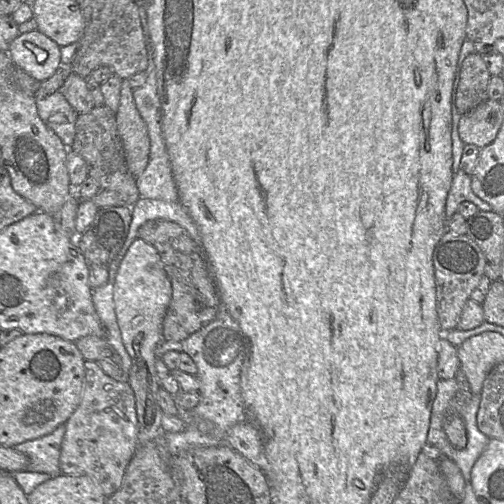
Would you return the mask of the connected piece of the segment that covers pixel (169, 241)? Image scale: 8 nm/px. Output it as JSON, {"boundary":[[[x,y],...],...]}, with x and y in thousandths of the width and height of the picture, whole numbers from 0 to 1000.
{"boundary":[[[373,421],[365,433],[369,446],[341,437],[300,437],[274,454],[272,470],[300,484],[315,502],[325,536],[339,560],[341,589],[321,641],[323,675],[355,679],[425,635],[438,615],[433,579],[417,538],[395,454]]]}

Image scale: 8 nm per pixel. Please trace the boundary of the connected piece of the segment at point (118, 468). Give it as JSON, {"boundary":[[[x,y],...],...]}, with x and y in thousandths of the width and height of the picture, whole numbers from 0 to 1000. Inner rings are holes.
{"boundary":[[[169,714],[161,796],[131,835],[121,881],[123,940],[177,944],[214,988],[240,964],[272,893],[274,831],[266,778],[254,756],[232,756],[204,738],[194,718]]]}

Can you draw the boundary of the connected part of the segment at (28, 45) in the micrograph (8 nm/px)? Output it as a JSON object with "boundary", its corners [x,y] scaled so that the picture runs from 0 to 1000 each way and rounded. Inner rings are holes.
{"boundary":[[[73,60],[38,67],[16,107],[32,131],[77,163],[99,155],[121,125],[119,91]]]}

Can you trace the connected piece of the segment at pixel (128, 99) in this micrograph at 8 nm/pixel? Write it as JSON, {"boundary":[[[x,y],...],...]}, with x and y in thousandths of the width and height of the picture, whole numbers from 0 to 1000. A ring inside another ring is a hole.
{"boundary":[[[242,157],[236,210],[228,222],[252,331],[270,353],[288,335],[298,304],[298,274],[290,242],[280,232],[252,157]]]}

